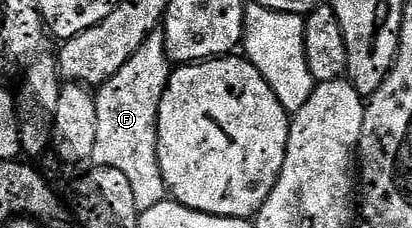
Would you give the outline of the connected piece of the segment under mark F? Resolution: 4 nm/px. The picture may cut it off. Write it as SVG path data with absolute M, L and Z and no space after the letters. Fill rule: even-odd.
M158 31L119 67L119 71L96 90L99 131L92 160L127 175L139 210L155 207L167 199L167 188L157 154L157 116L163 91L169 82L171 62L165 50L165 34Z

